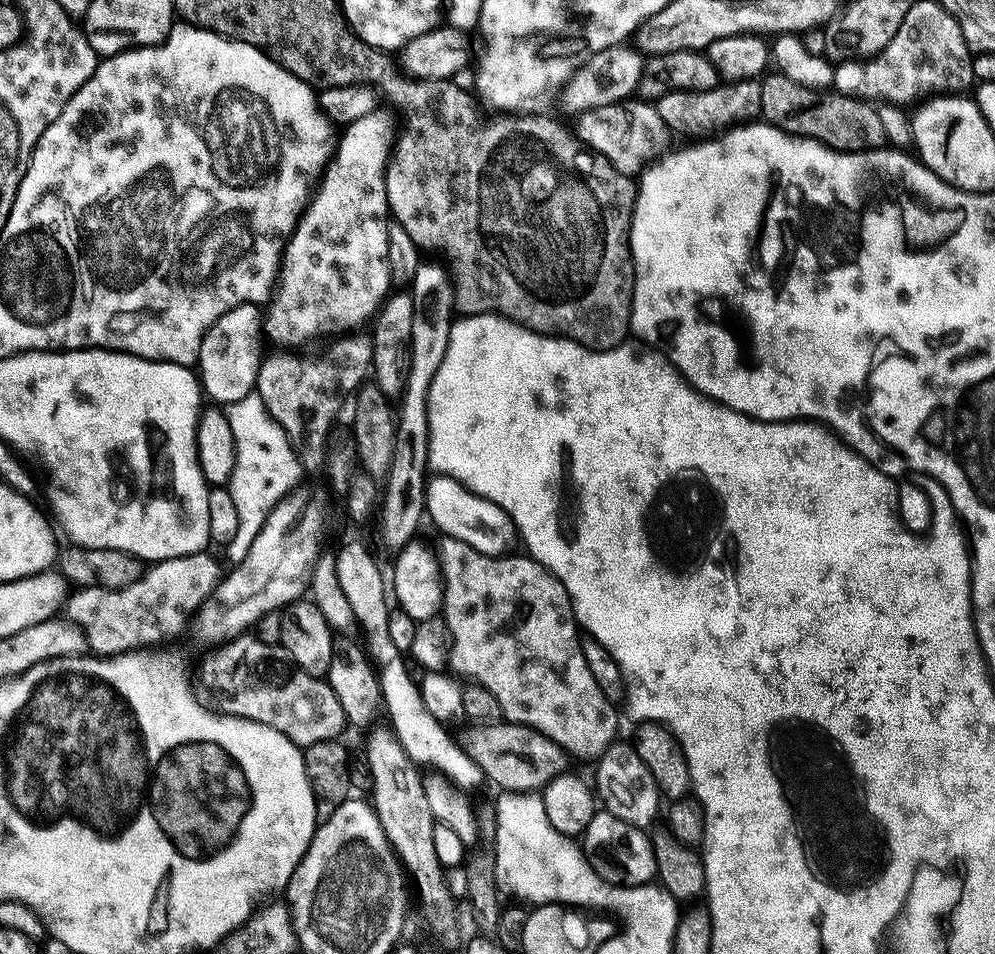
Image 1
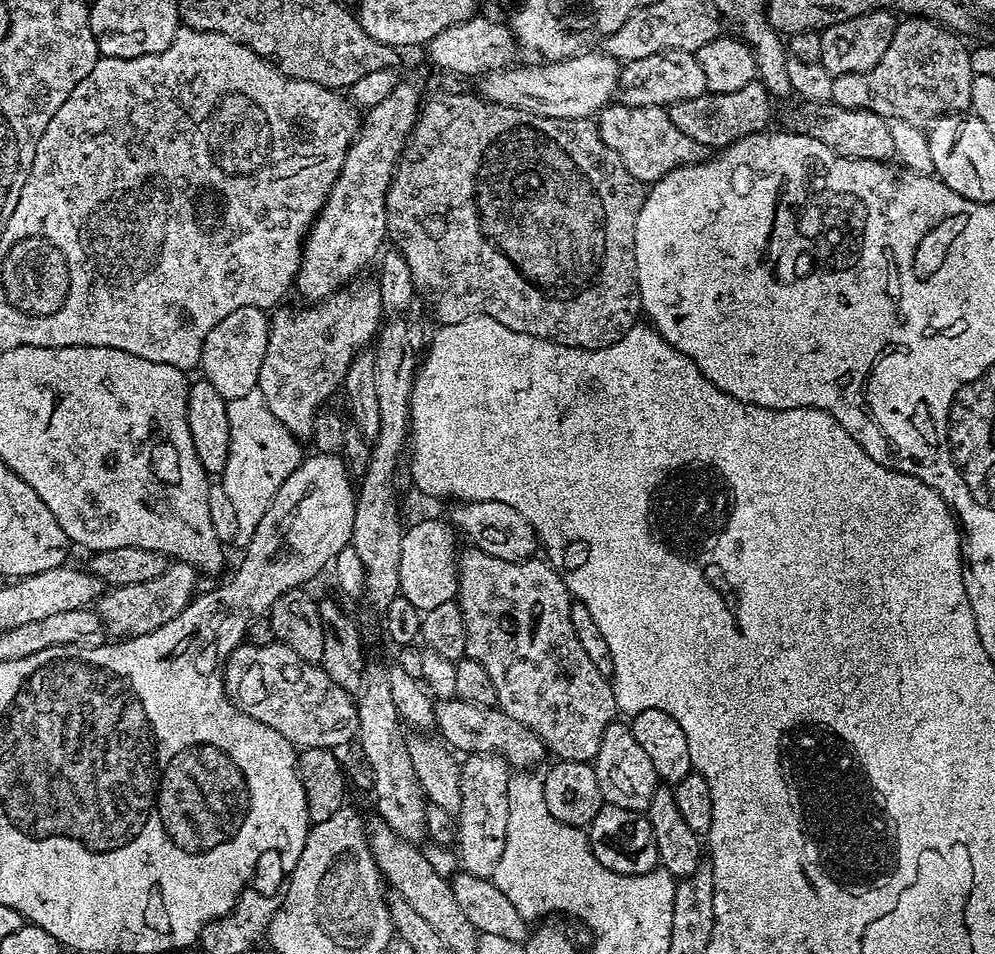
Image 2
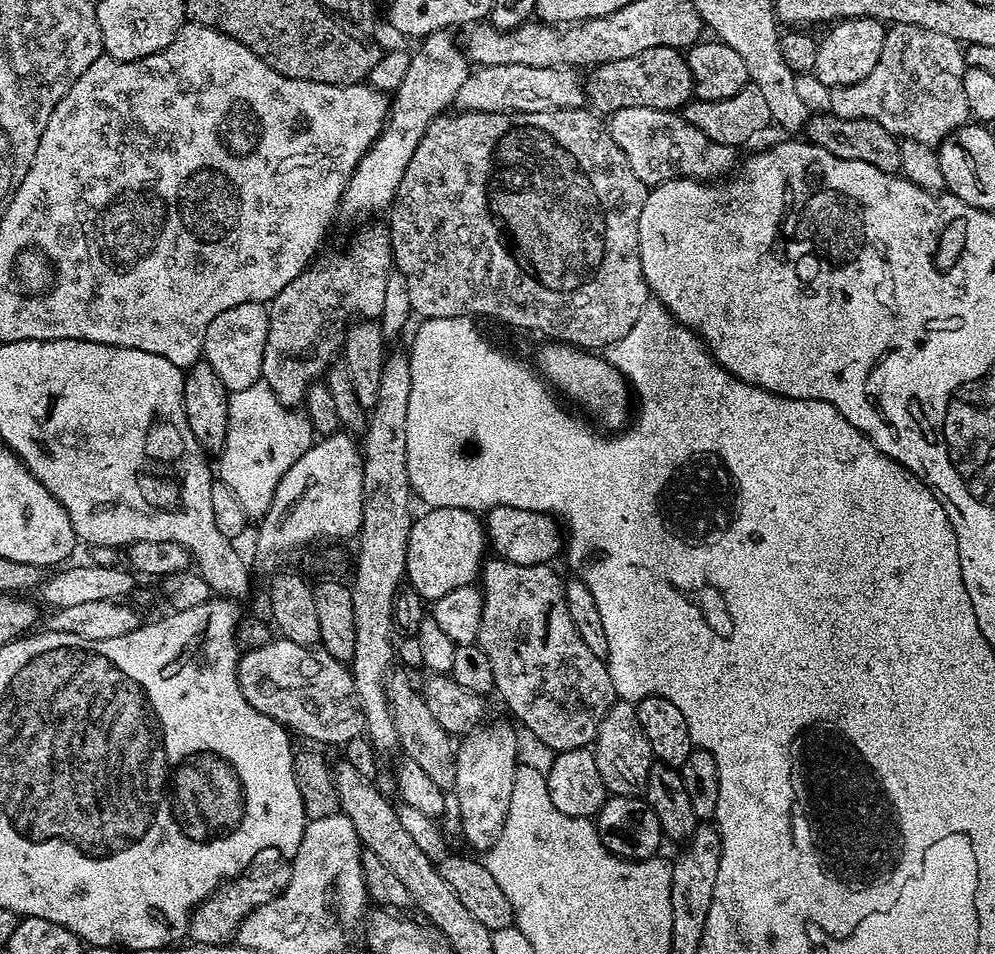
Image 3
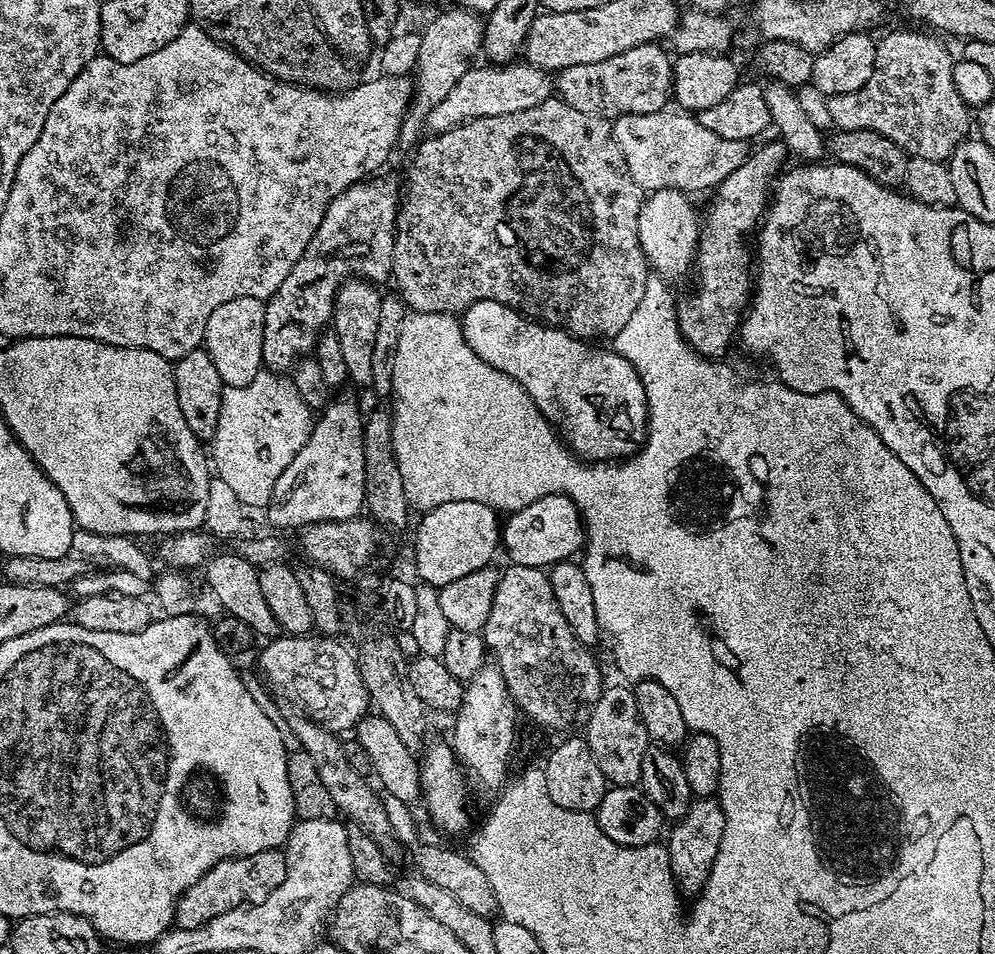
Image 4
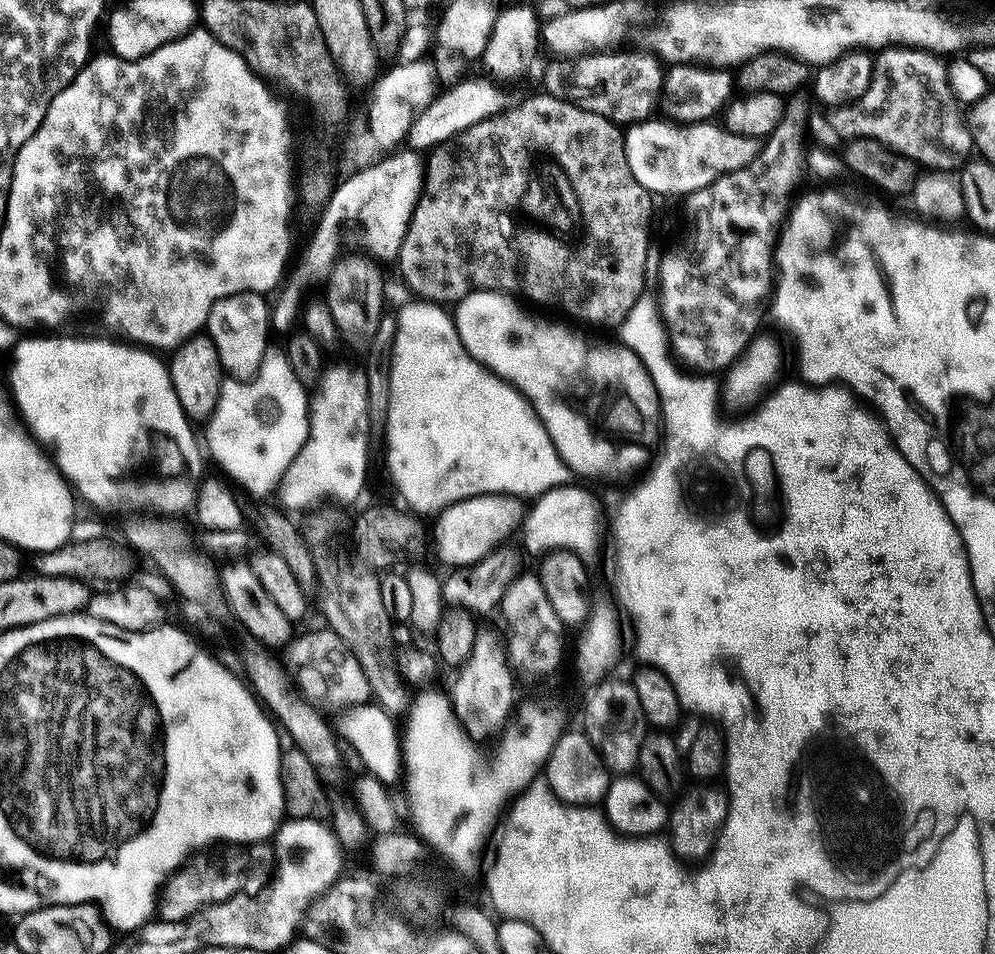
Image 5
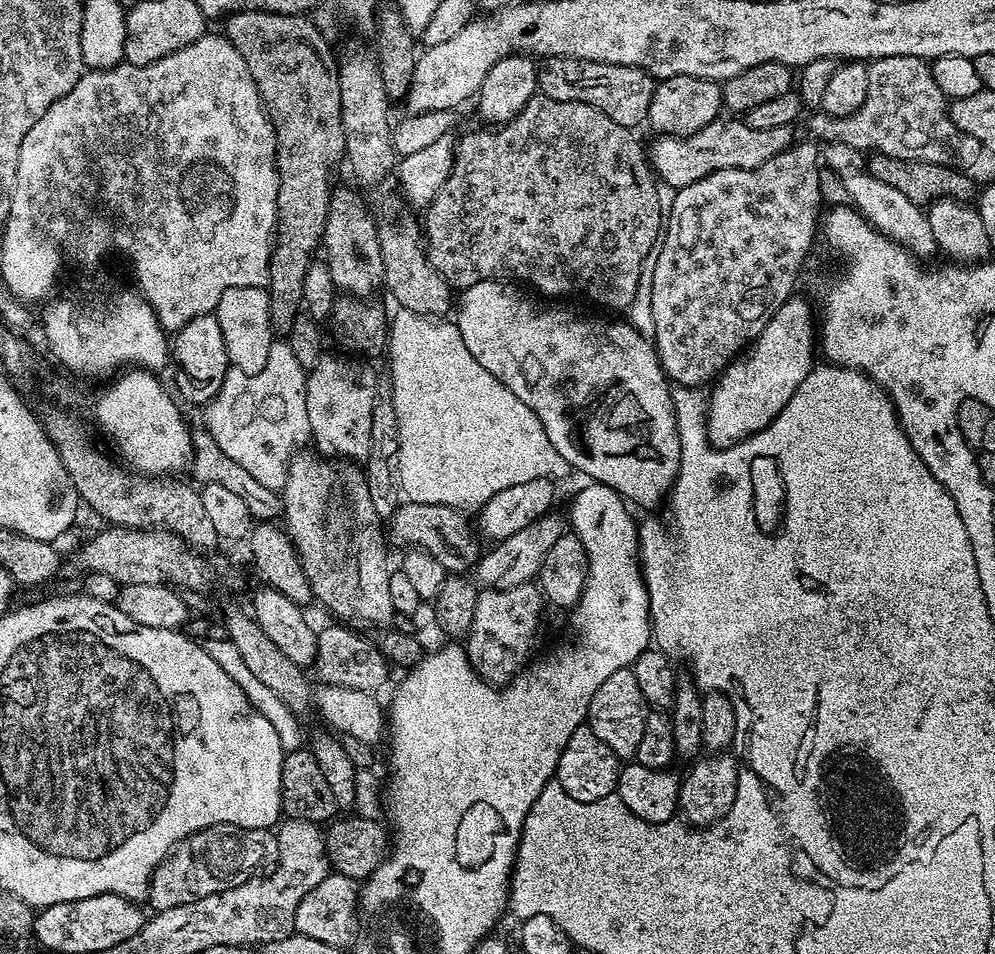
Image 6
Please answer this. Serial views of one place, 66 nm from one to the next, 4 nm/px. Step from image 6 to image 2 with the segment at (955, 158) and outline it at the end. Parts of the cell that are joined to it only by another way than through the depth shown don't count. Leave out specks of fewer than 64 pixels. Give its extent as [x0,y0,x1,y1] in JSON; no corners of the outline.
[831,19,973,122]

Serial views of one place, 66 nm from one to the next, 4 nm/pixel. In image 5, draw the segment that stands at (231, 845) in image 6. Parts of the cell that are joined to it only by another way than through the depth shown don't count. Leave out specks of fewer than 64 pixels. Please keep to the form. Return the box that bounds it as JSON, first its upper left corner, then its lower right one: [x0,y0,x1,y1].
[158,846,248,920]

